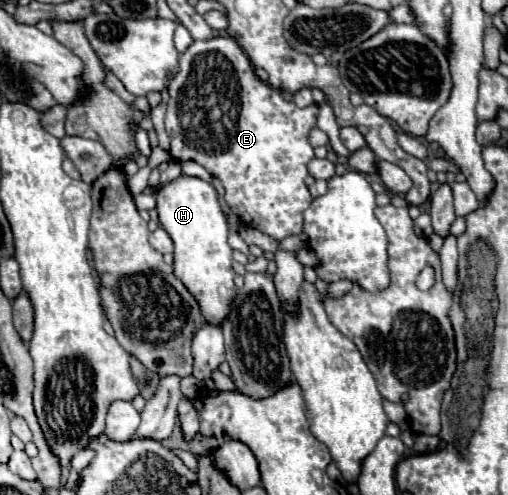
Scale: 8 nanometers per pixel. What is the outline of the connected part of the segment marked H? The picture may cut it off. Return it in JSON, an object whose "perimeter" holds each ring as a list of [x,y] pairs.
{"perimeter":[[[182,174],[160,188],[156,202],[160,226],[174,242],[174,274],[196,298],[204,318],[212,324],[220,324],[230,310],[236,286],[232,270],[232,248],[228,246],[228,222],[220,208],[216,188],[202,178]]]}

